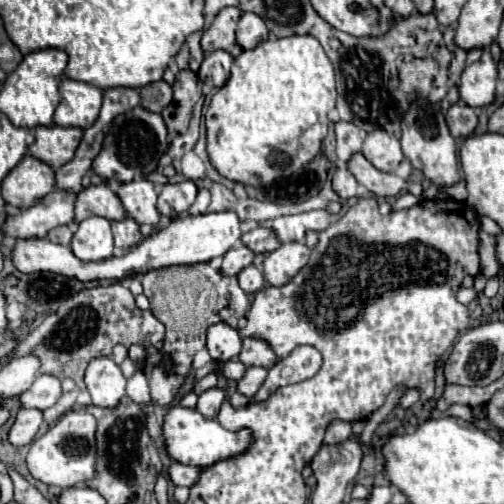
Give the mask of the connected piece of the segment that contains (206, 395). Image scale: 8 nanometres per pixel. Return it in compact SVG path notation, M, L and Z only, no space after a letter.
M220 387L208 389L208 391L204 391L204 393L200 395L196 409L198 409L204 417L214 419L214 417L218 415L218 409L220 409L220 405L222 405L224 399L226 399L226 391L224 391L224 389L220 389Z

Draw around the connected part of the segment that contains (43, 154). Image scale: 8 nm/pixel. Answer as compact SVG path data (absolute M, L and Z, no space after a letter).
M36 127L36 141L30 145L28 153L48 163L52 169L58 169L74 157L82 141L82 133L84 131L80 127Z

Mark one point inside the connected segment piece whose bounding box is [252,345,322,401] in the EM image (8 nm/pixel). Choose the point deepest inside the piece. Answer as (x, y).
(303, 362)

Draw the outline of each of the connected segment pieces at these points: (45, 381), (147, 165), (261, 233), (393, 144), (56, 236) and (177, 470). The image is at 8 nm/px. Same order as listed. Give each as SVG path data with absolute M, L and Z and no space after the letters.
M40 375L34 385L20 395L20 401L22 401L22 407L30 407L30 409L48 409L52 407L62 395L62 385L60 385L60 379L54 377L54 375Z
M142 105L134 107L130 113L118 115L110 127L110 133L104 139L102 151L94 159L94 173L98 173L104 179L118 179L122 183L128 183L132 179L138 179L142 175L148 175L156 169L160 157L166 153L166 125L162 121L160 113L152 113L144 109Z
M256 227L248 233L244 233L242 243L248 249L254 249L256 253L270 253L270 251L280 247L280 239L276 237L276 233L272 229L266 229L266 227Z
M376 129L364 141L362 155L380 171L394 173L400 161L404 159L400 141L394 135L388 135L384 129Z
M62 225L62 227L58 227L58 229L52 229L52 231L48 233L48 239L58 241L58 243L62 243L62 245L70 245L72 229L70 229L68 225Z
M172 461L170 467L168 467L168 473L170 473L170 479L174 481L174 485L192 487L192 485L198 483L198 479L204 473L204 469L202 467L190 467L190 465L182 465L182 463Z

